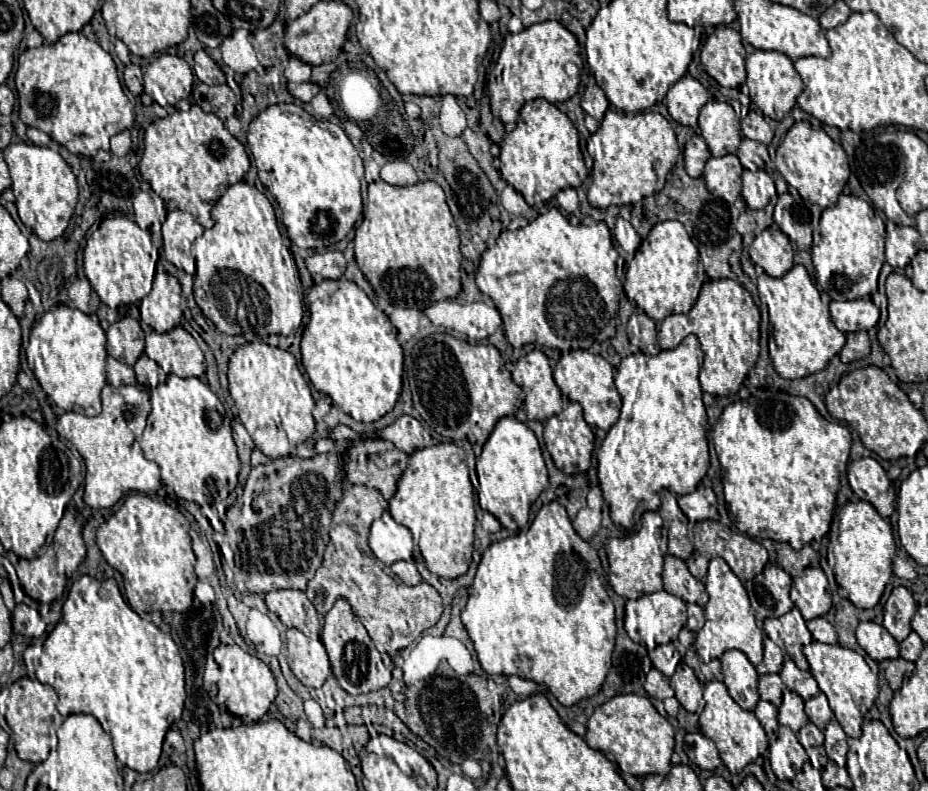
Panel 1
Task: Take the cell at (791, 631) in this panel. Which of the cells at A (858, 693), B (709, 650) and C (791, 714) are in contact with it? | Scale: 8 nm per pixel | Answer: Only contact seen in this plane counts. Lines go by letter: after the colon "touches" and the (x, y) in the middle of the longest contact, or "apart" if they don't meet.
A: touches (804, 654)
B: touches (761, 629)
C: apart

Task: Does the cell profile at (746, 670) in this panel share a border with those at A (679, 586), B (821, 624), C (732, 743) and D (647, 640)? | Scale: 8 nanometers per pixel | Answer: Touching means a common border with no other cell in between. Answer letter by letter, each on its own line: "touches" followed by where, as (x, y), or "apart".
A: apart
B: apart
C: touches (734, 699)
D: apart

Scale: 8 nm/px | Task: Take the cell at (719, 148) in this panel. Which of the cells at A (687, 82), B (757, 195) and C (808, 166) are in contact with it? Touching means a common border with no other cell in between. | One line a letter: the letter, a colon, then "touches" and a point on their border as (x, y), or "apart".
A: touches (700, 110)
B: apart
C: apart

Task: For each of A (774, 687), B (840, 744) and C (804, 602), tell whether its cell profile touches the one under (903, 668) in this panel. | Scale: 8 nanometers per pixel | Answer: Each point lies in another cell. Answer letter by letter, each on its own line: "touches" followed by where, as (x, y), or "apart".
A: apart
B: apart
C: apart

